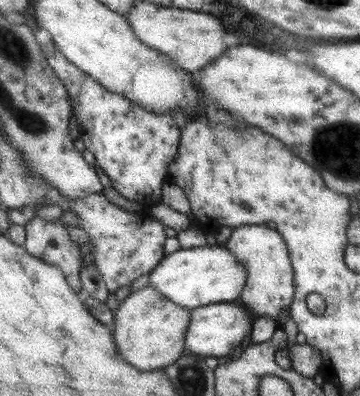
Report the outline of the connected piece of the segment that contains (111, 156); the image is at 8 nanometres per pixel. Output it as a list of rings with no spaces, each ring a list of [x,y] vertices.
[[[55,43],[41,47],[49,61],[49,67],[57,73],[57,77],[69,91],[73,115],[79,127],[77,139],[81,139],[85,143],[85,149],[95,155],[95,167],[99,167],[101,173],[111,179],[111,187],[121,197],[137,201],[139,205],[143,205],[145,199],[147,203],[157,205],[163,195],[161,191],[169,175],[169,165],[175,161],[181,141],[181,129],[175,125],[175,119],[167,113],[149,113],[123,95],[107,91],[93,77],[69,63],[69,59],[59,51]]]

